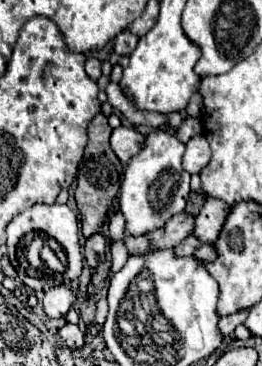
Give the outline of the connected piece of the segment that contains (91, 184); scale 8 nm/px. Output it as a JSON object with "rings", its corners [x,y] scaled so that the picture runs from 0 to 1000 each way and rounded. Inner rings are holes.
{"rings":[[[374,309],[336,342],[336,396],[328,396],[321,429],[298,451],[298,505],[290,505],[282,538],[290,538],[290,555],[298,555],[298,577],[305,577],[313,642],[328,653],[389,626],[412,566],[435,549],[435,538],[450,533],[450,511],[458,511],[466,451],[458,451],[450,429],[435,423],[435,413],[420,402],[420,363],[427,363],[427,347],[412,342],[412,320]]]}

